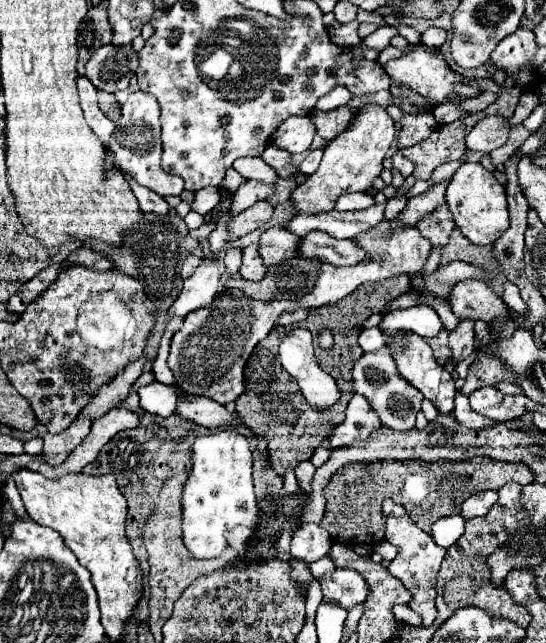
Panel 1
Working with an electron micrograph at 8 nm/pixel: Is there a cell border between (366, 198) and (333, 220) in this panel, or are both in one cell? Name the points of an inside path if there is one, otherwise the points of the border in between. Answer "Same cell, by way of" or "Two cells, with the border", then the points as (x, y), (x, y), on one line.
Two cells, with the border (335, 210), (341, 212), (363, 211), (364, 209), (369, 209), (370, 207), (373, 207), (376, 203)

